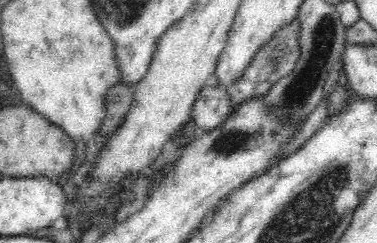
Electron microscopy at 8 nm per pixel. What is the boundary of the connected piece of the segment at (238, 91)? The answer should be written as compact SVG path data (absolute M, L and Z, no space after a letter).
M296 19L290 26L282 28L268 43L260 47L260 50L249 62L249 67L244 71L242 78L227 88L227 93L233 103L242 102L242 100L256 96L256 94L267 94L276 80L280 80L282 76L286 76L294 68L294 64L300 56L300 47L296 41L298 40L298 28L299 21Z

